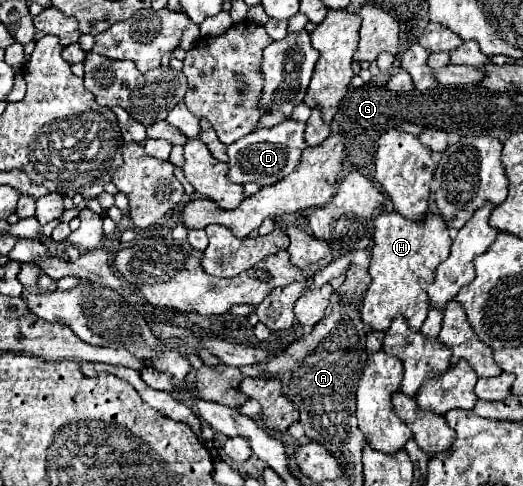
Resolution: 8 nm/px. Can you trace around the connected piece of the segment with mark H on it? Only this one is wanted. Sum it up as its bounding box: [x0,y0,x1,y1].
[362,211,452,331]

